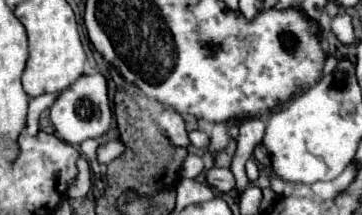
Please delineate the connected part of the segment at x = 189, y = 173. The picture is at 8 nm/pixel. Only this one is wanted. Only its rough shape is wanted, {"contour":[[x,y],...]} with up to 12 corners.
{"contour":[[187,155],[185,177],[197,177],[203,161],[197,155]]}

